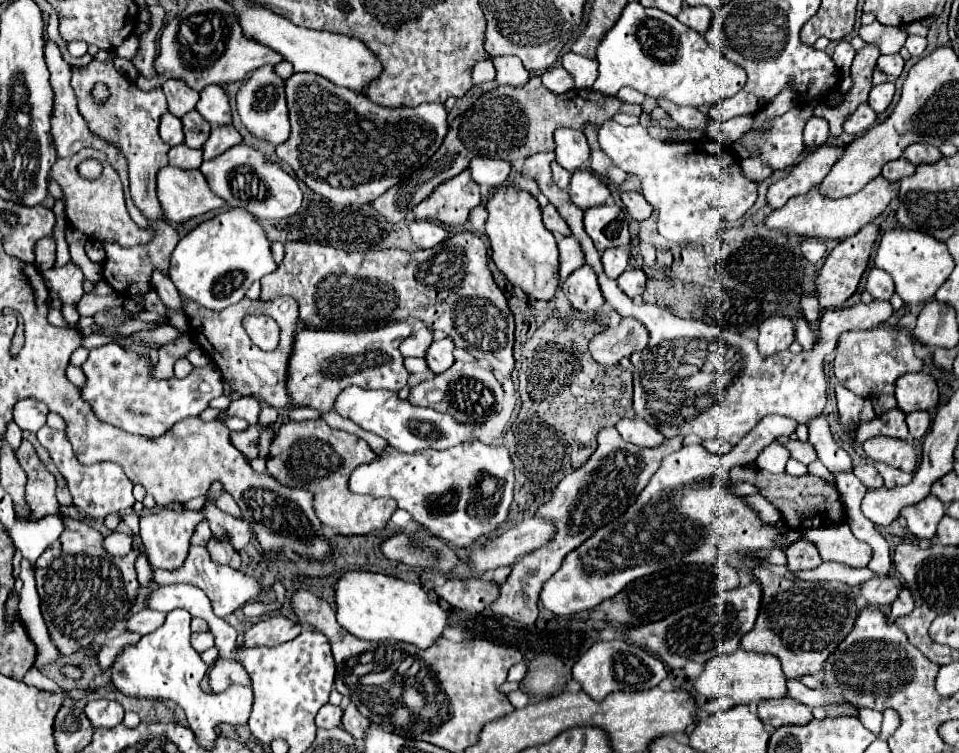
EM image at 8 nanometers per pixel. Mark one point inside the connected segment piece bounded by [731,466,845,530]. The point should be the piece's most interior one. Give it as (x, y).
(806, 502)

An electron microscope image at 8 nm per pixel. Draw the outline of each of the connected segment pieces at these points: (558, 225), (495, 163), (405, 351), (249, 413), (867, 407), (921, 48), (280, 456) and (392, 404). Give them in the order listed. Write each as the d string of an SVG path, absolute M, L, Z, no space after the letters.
M547 204L547 206L543 208L543 222L545 222L545 226L547 226L553 234L561 234L561 236L569 236L569 234L571 234L567 222L561 218L561 214L555 210L553 204Z
M473 158L471 162L471 174L473 174L473 180L479 184L479 186L501 186L507 176L509 176L509 162L505 160L493 160L493 158Z
M419 328L415 330L403 344L401 344L401 354L407 358L407 356L417 356L417 358L423 358L427 348L431 346L433 342L433 334L429 328Z
M243 396L239 400L233 400L229 410L219 414L219 422L225 422L227 418L237 416L237 418L245 418L249 424L257 424L259 422L259 400L253 396Z
M837 386L835 388L835 394L837 394L837 406L839 406L839 416L841 416L841 422L845 426L853 424L853 422L869 422L875 412L873 412L873 406L871 406L871 400L869 398L861 398L861 396L855 396L853 392L849 392L845 386Z
M909 36L907 42L905 42L905 48L909 50L911 56L919 58L919 56L925 52L925 48L927 48L927 38L921 38L921 36Z
M323 420L287 422L277 430L275 442L271 444L271 452L269 452L269 460L267 460L267 474L277 478L277 482L281 482L281 484L309 490L313 494L313 504L315 504L315 510L317 510L317 518L321 518L323 526L331 526L341 536L357 536L357 534L363 536L363 534L369 534L369 532L375 532L375 530L383 530L387 526L387 520L391 518L391 514L397 510L397 504L393 502L393 498L357 496L349 490L351 472L359 464L371 462L373 456L375 454L373 454L373 450L369 448L369 444L365 440L357 438L355 434L329 428Z
M347 386L337 396L333 410L337 414L341 414L343 418L353 420L361 428L379 434L393 448L407 452L407 454L413 454L413 452L425 450L425 448L445 450L445 448L457 446L457 444L473 438L473 424L459 424L449 414L441 414L433 408L413 406L411 402L401 400L397 396L397 392L389 392L389 390L365 390L359 386Z

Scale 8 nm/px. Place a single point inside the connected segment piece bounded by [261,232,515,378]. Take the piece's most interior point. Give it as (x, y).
(335, 289)

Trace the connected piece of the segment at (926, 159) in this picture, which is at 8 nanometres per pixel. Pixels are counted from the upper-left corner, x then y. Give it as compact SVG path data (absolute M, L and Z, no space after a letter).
M915 143L908 146L902 156L917 166L917 164L931 164L931 162L937 162L937 160L941 158L941 152L939 152L935 146Z

